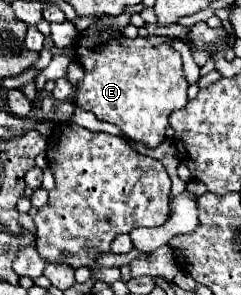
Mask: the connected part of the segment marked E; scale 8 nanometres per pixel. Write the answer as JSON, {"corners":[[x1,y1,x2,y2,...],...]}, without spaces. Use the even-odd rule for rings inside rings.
{"corners":[[90,26,86,36,80,36,76,40,76,60,84,64,86,76,76,88,76,104,82,106,84,110,92,112,98,120,110,122,122,130,124,136,128,136,134,142,144,144,146,148,156,148,166,140,166,126,168,126,168,116,174,110,180,110,186,106,186,90,188,82,182,74,182,58,180,54,170,46,152,46,148,40,138,38,138,40,128,40,124,34,112,28,100,28,100,26]]}

